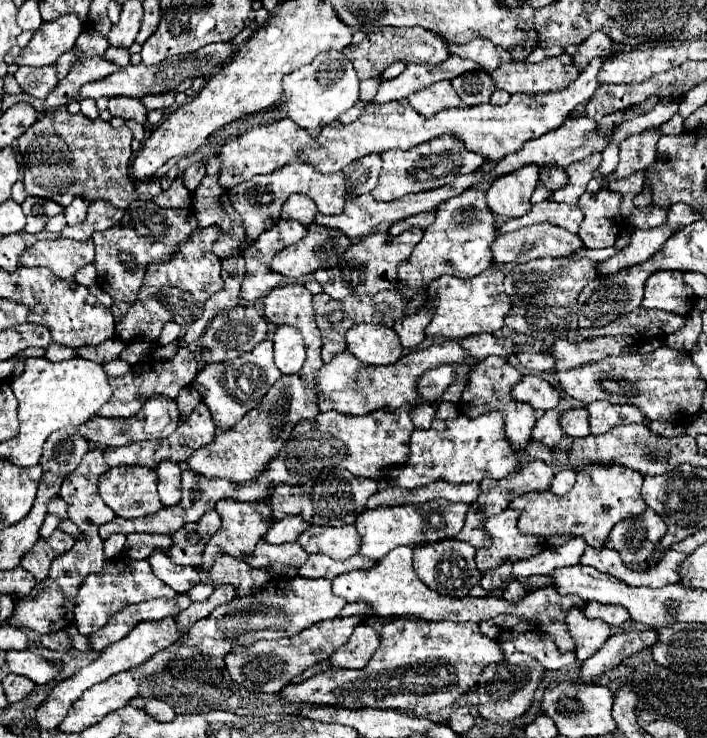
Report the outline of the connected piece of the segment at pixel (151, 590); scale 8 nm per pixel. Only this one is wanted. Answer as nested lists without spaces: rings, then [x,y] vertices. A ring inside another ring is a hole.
[[[126,554],[114,556],[112,560],[106,560],[102,572],[94,572],[86,576],[82,582],[82,588],[76,596],[76,608],[74,608],[74,624],[78,626],[80,634],[92,634],[98,628],[102,628],[112,612],[122,608],[122,604],[136,604],[144,600],[154,598],[172,598],[176,592],[164,584],[160,578],[154,576],[148,560],[132,560]]]

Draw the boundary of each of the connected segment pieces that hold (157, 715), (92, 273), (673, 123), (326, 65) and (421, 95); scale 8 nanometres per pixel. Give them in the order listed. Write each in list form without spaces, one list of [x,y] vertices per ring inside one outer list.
[[[148,700],[146,704],[144,704],[144,708],[146,708],[146,712],[154,718],[154,720],[158,720],[158,722],[170,722],[170,720],[174,720],[174,710],[172,710],[172,706],[168,704],[168,702],[162,702],[162,700]]]
[[[88,264],[75,273],[74,279],[80,285],[92,286],[96,282],[96,268],[92,264]]]
[[[676,112],[668,122],[660,124],[658,130],[664,135],[680,135],[684,132],[684,121],[685,119]]]
[[[330,50],[314,58],[314,62],[294,70],[284,78],[284,102],[288,106],[288,118],[300,128],[316,134],[322,124],[334,122],[342,112],[350,110],[360,100],[360,80],[342,52]]]
[[[442,80],[438,84],[432,84],[430,88],[424,88],[420,92],[410,94],[408,102],[418,114],[422,114],[426,118],[434,116],[434,114],[438,114],[440,110],[446,110],[446,108],[464,106],[464,102],[458,98],[458,94],[454,92],[454,88],[448,80]]]

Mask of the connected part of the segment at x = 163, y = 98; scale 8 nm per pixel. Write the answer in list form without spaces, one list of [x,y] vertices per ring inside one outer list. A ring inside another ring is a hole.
[[[164,92],[164,94],[158,94],[158,96],[142,96],[140,100],[148,110],[166,110],[174,104],[174,94]]]

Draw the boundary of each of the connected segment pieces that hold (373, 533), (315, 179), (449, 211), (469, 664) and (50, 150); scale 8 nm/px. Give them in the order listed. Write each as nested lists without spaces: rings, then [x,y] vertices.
[[[438,500],[432,504],[404,504],[404,506],[380,506],[374,510],[364,510],[356,520],[356,530],[360,534],[360,554],[370,560],[384,558],[396,546],[420,546],[432,544],[444,538],[456,538],[464,526],[464,516],[468,512],[466,504],[454,504]]]
[[[300,160],[290,162],[286,168],[282,168],[282,170],[278,170],[278,172],[254,176],[252,180],[234,186],[234,188],[228,192],[228,196],[230,196],[230,202],[232,202],[234,210],[242,216],[242,222],[244,222],[244,228],[246,228],[246,236],[250,236],[250,240],[256,240],[264,230],[272,228],[272,226],[280,220],[282,204],[284,204],[286,198],[288,198],[290,194],[294,194],[294,192],[300,192],[300,194],[310,196],[310,198],[316,202],[318,212],[328,214],[328,216],[334,216],[334,214],[342,212],[342,208],[344,208],[344,204],[346,204],[346,200],[344,200],[346,182],[344,182],[342,172],[326,174],[326,176],[324,176],[324,174],[312,170],[306,162],[300,162]]]
[[[470,188],[470,192],[462,192],[452,200],[442,202],[436,208],[436,220],[424,230],[422,240],[414,248],[410,260],[406,260],[398,268],[398,284],[396,288],[412,298],[420,288],[428,288],[434,278],[444,274],[452,274],[458,278],[472,278],[478,272],[484,272],[492,264],[490,246],[498,236],[496,214],[490,212],[484,192]]]
[[[394,620],[386,624],[380,632],[380,648],[374,652],[370,662],[360,670],[346,668],[328,668],[296,686],[286,686],[280,696],[286,702],[314,702],[314,704],[336,704],[344,708],[394,708],[412,712],[416,716],[426,716],[440,712],[442,708],[456,702],[456,698],[468,692],[476,682],[482,670],[492,662],[502,662],[506,656],[496,640],[490,640],[480,634],[474,622],[412,622],[412,620]]]
[[[64,108],[44,112],[18,138],[26,192],[50,198],[62,206],[68,206],[74,196],[82,196],[90,202],[108,200],[116,208],[126,208],[132,200],[140,198],[136,182],[130,178],[130,142],[132,132],[126,126],[112,128],[100,118],[90,120],[84,114],[70,114]]]

